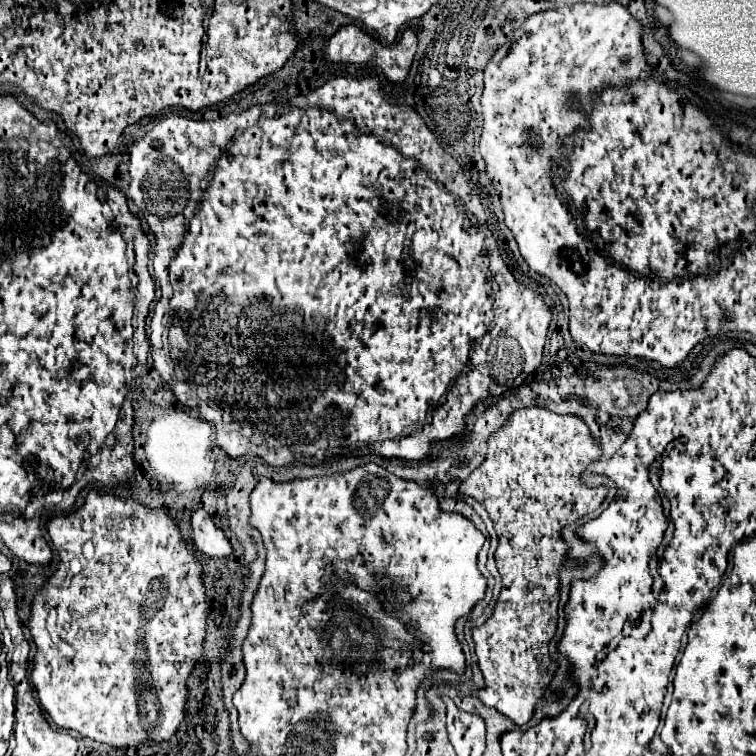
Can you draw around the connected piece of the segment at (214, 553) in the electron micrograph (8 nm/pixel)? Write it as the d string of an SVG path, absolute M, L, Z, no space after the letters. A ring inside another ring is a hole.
M205 509L191 511L191 529L193 529L193 543L197 551L207 557L229 557L231 543L221 529L215 527L209 513Z

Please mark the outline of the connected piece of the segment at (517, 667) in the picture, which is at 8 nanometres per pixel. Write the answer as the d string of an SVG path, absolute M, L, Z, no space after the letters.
M529 407L515 411L503 427L499 427L487 441L487 455L483 463L459 485L463 495L475 497L489 513L495 523L499 547L495 551L495 563L503 579L501 597L495 605L493 615L481 627L473 629L475 655L479 669L485 677L487 687L477 697L487 705L495 707L501 715L509 717L517 725L525 725L535 709L535 703L543 697L543 689L553 677L555 665L549 659L549 641L557 629L557 605L559 605L559 577L557 573L565 567L567 545L559 539L561 527L575 523L587 513L593 513L603 497L605 487L589 489L581 485L579 477L585 467L601 457L599 445L589 435L587 425L575 415L557 415L547 409Z

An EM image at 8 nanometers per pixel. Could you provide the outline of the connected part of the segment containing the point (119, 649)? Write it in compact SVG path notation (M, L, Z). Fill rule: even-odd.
M91 491L87 495L87 501L79 511L75 511L71 515L68 514L67 517L61 515L61 517L51 519L47 525L47 531L49 531L49 537L51 537L57 553L59 553L59 569L45 583L43 591L35 597L33 607L31 607L33 617L29 623L33 641L37 645L35 669L31 673L31 679L37 687L37 695L41 699L41 705L47 709L47 713L51 715L51 719L57 727L73 729L79 735L95 739L99 743L105 743L105 745L135 747L135 745L145 743L145 741L157 741L159 743L159 741L169 739L177 731L179 723L183 721L185 701L187 701L185 679L191 673L191 669L195 667L195 661L201 655L201 649L203 649L201 645L205 639L205 615L209 611L209 603L207 603L205 589L201 583L201 565L199 565L197 557L187 549L179 529L175 527L175 523L171 521L171 517L163 509L149 509L149 507L143 507L143 505L131 501L131 499L117 499L113 495L97 495L95 491ZM85 541L91 541L95 547L93 559L85 559L81 553L81 547Z

